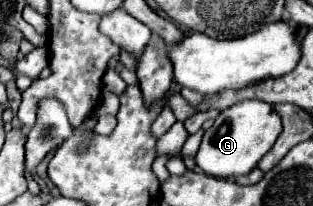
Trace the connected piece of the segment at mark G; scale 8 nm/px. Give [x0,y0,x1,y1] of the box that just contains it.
[196,100,282,178]

